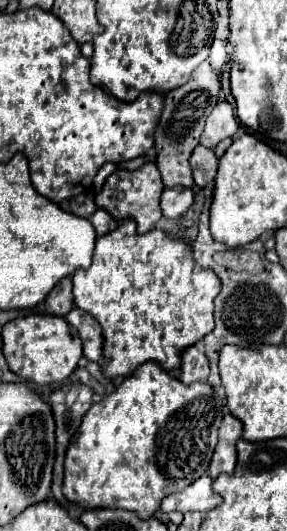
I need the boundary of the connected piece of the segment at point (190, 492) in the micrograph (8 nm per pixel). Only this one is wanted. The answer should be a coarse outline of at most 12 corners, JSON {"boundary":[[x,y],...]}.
{"boundary":[[212,477],[170,493],[162,511],[206,513],[220,503]]}

